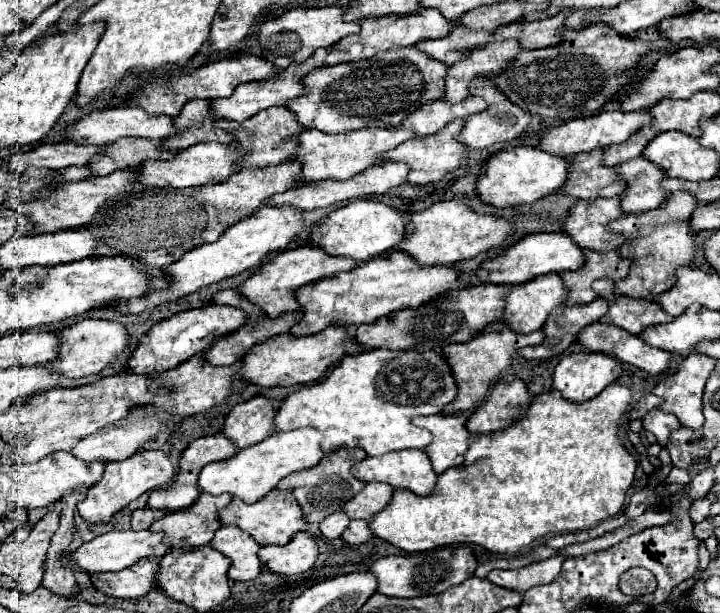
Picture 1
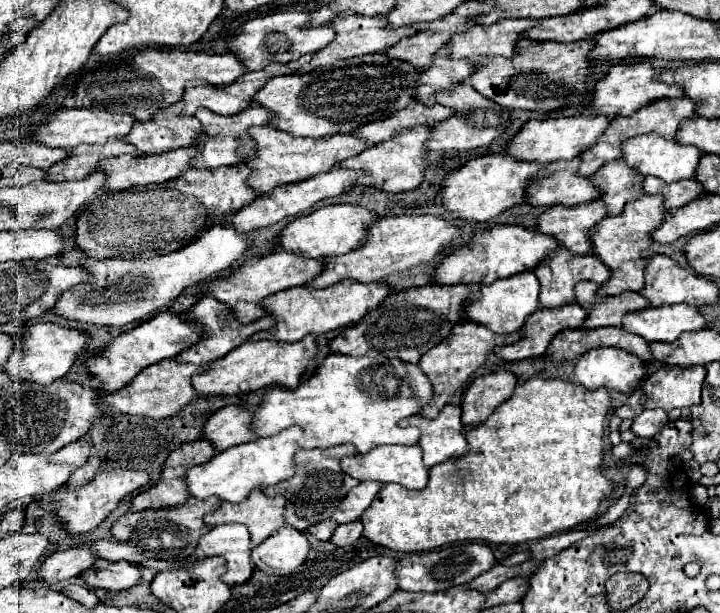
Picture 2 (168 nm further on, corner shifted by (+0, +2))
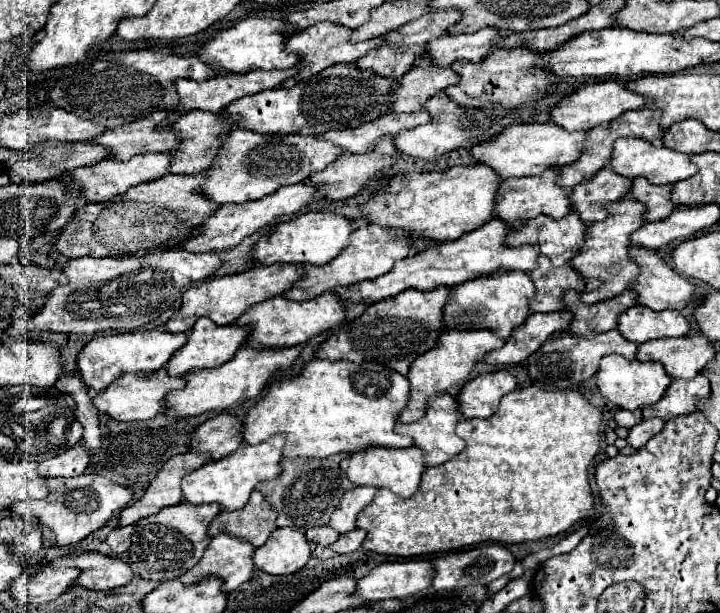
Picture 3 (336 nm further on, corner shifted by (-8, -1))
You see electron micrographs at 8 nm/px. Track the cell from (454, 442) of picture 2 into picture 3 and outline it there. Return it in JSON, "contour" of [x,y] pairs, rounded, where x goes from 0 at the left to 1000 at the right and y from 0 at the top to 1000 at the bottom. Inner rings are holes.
{"contour":[[[608,641],[606,648],[594,651],[594,664],[592,664],[592,677],[583,687],[575,690],[550,690],[550,706],[567,710],[575,716],[575,726],[581,732],[589,736],[589,752],[594,762],[603,759],[614,759],[622,749],[628,749],[633,739],[639,739],[644,732],[644,719],[631,706],[633,690],[642,684],[639,670],[636,670],[636,657],[625,641]]]}

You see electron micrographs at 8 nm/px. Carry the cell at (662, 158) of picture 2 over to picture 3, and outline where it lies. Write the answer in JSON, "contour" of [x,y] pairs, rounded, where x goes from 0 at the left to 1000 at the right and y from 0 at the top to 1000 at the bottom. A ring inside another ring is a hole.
{"contour":[[[861,223],[858,230],[853,230],[847,276],[864,289],[872,289],[872,292],[892,285],[908,302],[933,302],[933,299],[956,292],[967,282],[967,269],[961,269],[956,263],[956,253],[942,250],[936,243],[928,243],[922,237],[906,237],[903,230],[883,227],[883,223]]]}

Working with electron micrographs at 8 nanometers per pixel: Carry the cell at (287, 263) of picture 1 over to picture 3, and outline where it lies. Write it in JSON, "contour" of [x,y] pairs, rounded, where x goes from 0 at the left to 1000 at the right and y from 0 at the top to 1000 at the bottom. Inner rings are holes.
{"contour":[[[356,432],[347,436],[339,445],[328,445],[328,449],[311,449],[311,452],[297,452],[289,455],[278,465],[264,468],[256,481],[253,481],[253,498],[250,504],[242,511],[242,517],[225,533],[233,543],[258,543],[267,537],[267,530],[278,520],[278,517],[292,517],[300,530],[322,530],[328,527],[328,520],[347,501],[356,494],[364,494],[369,488],[378,488],[383,481],[392,481],[397,471],[403,471],[414,455],[419,452],[419,436],[414,432]]]}

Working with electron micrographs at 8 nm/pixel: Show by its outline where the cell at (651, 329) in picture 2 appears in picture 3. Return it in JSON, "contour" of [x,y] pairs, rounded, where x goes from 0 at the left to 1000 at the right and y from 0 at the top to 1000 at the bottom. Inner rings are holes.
{"contour":[[[881,498],[858,517],[856,537],[864,543],[867,553],[889,563],[894,556],[917,550],[950,550],[958,530],[944,514],[944,507],[906,507],[894,498]]]}

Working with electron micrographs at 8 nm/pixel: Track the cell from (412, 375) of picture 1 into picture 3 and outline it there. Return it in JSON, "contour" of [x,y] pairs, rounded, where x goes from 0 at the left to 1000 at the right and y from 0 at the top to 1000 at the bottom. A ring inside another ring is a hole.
{"contour":[[[433,586],[422,592],[414,612],[381,622],[372,641],[342,674],[339,719],[364,723],[381,706],[397,713],[394,746],[458,746],[467,739],[492,739],[514,726],[569,729],[572,716],[550,710],[547,693],[567,651],[567,618],[525,592],[486,592]]]}

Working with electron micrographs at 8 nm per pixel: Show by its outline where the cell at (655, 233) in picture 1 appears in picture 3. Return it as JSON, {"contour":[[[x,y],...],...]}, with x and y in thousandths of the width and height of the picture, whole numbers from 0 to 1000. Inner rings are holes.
{"contour":[[[872,321],[856,331],[844,331],[842,344],[844,344],[844,354],[839,361],[828,361],[817,367],[811,380],[811,403],[803,409],[800,419],[794,419],[794,429],[792,429],[794,439],[803,442],[808,452],[828,452],[836,458],[833,471],[825,471],[819,478],[806,478],[806,491],[811,494],[828,494],[828,491],[839,491],[861,481],[864,475],[869,475],[872,462],[883,455],[883,445],[886,445],[886,432],[872,423],[872,400],[875,400],[875,380],[894,364],[892,357],[894,334]]]}

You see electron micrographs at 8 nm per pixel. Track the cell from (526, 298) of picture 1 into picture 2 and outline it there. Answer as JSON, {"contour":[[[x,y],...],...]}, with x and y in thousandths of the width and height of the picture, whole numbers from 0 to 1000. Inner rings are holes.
{"contour":[[[742,444],[714,447],[711,454],[697,454],[694,460],[669,467],[667,476],[650,489],[650,499],[644,502],[644,509],[650,522],[672,529],[689,545],[711,545],[725,538],[733,515],[739,515],[750,502],[747,483],[750,483],[750,460]]]}

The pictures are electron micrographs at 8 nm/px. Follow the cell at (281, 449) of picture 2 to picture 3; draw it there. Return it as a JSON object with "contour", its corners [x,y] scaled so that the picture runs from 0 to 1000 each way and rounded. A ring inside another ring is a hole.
{"contour":[[[383,710],[383,713],[375,713],[375,716],[364,719],[364,723],[358,723],[358,726],[331,729],[322,742],[317,742],[317,746],[311,746],[306,752],[289,752],[286,759],[281,759],[278,765],[261,772],[253,781],[256,817],[267,821],[267,824],[303,821],[314,834],[336,830],[344,821],[347,804],[356,794],[356,788],[381,781],[392,768],[392,762],[389,762],[392,729],[394,729],[394,713]]]}

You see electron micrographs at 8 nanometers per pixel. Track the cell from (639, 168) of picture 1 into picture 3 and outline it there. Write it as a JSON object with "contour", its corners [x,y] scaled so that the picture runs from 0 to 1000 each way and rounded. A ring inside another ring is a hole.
{"contour":[[[844,272],[833,276],[828,285],[803,299],[792,315],[792,341],[797,341],[814,367],[825,361],[839,361],[844,351],[839,334],[864,328],[875,315],[875,292],[850,282]]]}

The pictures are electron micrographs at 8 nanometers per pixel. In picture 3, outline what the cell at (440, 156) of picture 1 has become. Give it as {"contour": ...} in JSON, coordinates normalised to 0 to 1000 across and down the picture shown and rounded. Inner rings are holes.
{"contour":[[[528,223],[522,233],[519,233],[519,243],[514,250],[503,250],[503,253],[486,253],[486,250],[478,250],[472,253],[461,269],[456,269],[453,276],[447,279],[439,279],[433,282],[433,289],[428,289],[428,299],[436,302],[436,305],[444,305],[447,308],[447,318],[453,325],[461,325],[461,328],[469,328],[469,325],[481,325],[481,321],[489,321],[494,318],[506,302],[508,302],[508,292],[517,292],[519,285],[542,276],[550,263],[553,250],[550,250],[550,240],[544,237],[544,223]]]}

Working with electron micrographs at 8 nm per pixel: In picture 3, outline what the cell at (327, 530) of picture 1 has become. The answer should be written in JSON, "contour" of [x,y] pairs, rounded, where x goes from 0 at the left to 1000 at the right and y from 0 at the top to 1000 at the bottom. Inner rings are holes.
{"contour":[[[439,860],[439,863],[428,863],[428,866],[425,866],[428,886],[450,889],[450,892],[461,889],[469,876],[472,876],[472,869],[467,869],[461,860]]]}

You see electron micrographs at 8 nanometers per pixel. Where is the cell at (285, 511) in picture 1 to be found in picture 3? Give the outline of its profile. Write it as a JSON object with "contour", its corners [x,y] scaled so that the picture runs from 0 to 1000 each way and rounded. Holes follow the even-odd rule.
{"contour":[[[353,801],[344,824],[328,837],[306,834],[303,843],[289,860],[289,873],[300,876],[306,869],[344,883],[353,892],[369,886],[375,869],[383,863],[383,834],[369,821],[364,804]]]}

